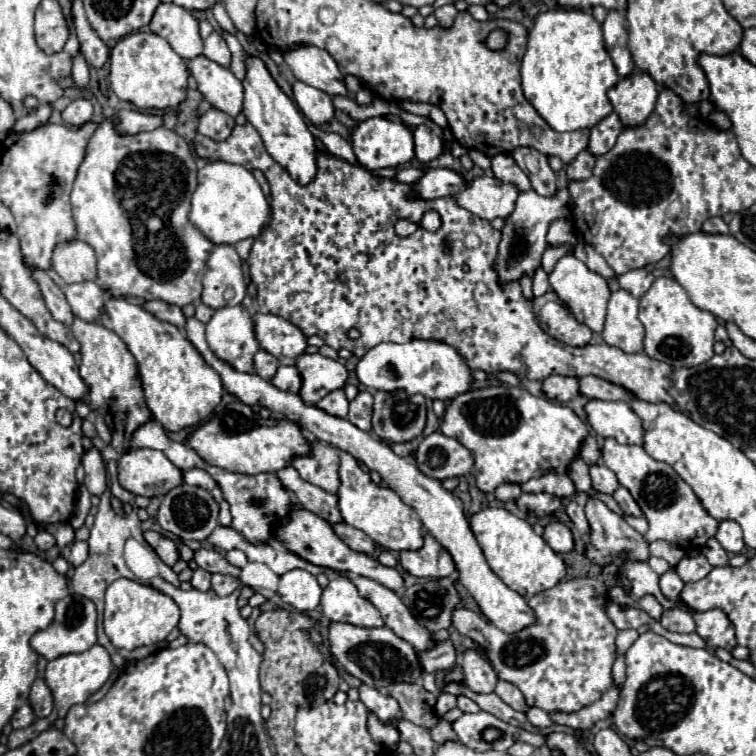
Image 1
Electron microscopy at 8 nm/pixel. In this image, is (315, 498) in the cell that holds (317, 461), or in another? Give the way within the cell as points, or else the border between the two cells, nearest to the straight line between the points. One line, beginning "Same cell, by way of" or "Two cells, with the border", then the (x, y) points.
Two cells, with the border (291, 464), (306, 482), (318, 486), (318, 488), (322, 488), (326, 492), (336, 494)

